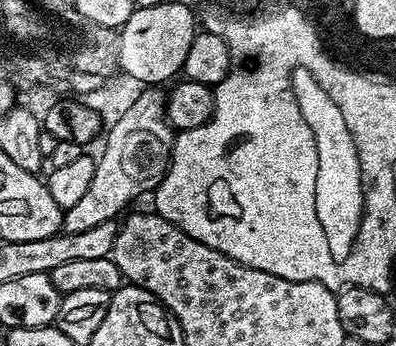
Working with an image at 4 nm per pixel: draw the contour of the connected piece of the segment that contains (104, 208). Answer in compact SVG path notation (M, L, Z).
M147 86L122 119L108 127L103 138L105 146L96 159L92 185L76 204L64 211L62 231L81 234L81 230L90 230L93 226L101 226L101 222L122 217L132 207L130 204L134 200L139 200L146 192L148 195L158 188L171 163L174 137L175 130L166 119L166 93L160 87Z

